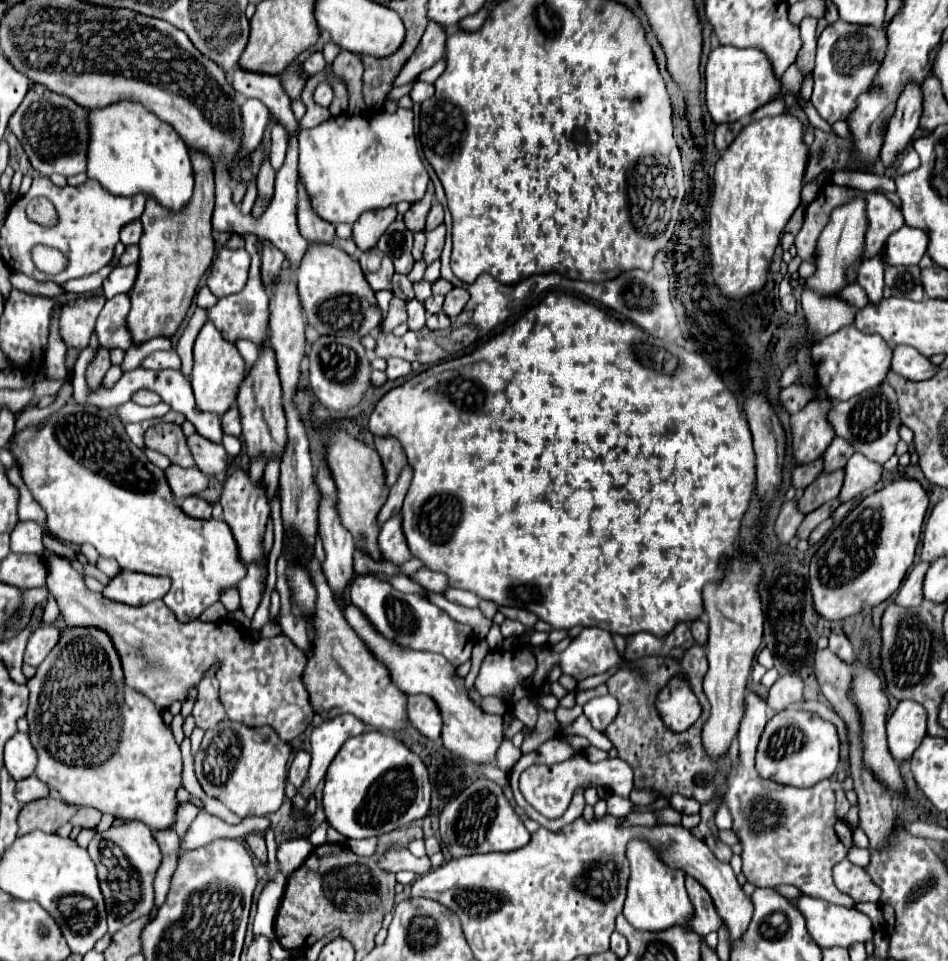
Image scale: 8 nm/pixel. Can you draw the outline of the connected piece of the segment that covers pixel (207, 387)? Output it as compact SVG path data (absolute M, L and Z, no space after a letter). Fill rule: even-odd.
M206 321L206 325L200 329L196 343L194 343L194 371L192 371L192 389L196 395L196 405L202 411L224 415L230 405L236 401L238 387L244 379L244 359L240 357L238 349L224 341L220 331L214 327L212 321Z

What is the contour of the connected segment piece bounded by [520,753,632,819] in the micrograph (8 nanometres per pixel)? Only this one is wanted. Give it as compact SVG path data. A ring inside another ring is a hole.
M578 753L570 761L564 761L564 763L552 766L533 765L520 775L520 791L522 791L524 799L546 819L562 817L572 801L574 791L576 789L590 789L590 787L594 787L594 789L606 787L606 789L614 791L616 795L628 797L632 791L632 769L622 759L606 759L606 761L590 763L582 753ZM530 787L536 793L536 797L530 797Z

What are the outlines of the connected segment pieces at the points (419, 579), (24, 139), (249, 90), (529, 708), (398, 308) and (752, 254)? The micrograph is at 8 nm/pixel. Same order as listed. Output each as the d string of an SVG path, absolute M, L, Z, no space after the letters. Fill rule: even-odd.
M426 567L412 573L410 577L412 577L412 581L416 581L422 587L426 587L430 591L436 591L436 593L444 593L448 589L448 577L442 575L442 573L434 573L434 571L426 569Z
M32 85L30 91L26 93L24 101L20 103L20 107L14 111L14 115L10 117L10 129L12 133L18 137L18 141L22 143L26 155L30 157L32 167L40 173L50 177L52 173L60 173L64 177L70 175L78 175L86 171L86 151L88 151L88 129L86 129L86 109L72 103L72 99L66 99L62 95L56 95L52 91L48 91L46 87L36 87Z
M236 65L232 71L232 87L244 97L260 99L272 111L276 121L284 123L288 135L292 135L292 131L298 129L298 121L294 119L294 113L290 109L290 97L284 91L280 75L254 73Z
M528 698L518 701L513 708L514 717L524 723L528 729L534 728L538 719L538 709Z
M394 297L394 299L390 301L390 309L388 309L386 317L384 317L382 329L388 333L388 331L392 331L394 327L398 327L400 323L404 323L406 317L408 317L408 315L406 315L406 301L400 299L400 297Z
M782 113L748 123L718 159L708 225L712 277L726 297L740 299L764 287L780 233L800 205L808 157L802 121Z

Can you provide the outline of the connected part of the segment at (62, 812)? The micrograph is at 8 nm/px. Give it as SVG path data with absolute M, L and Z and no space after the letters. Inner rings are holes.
M44 797L32 803L26 803L18 815L18 835L28 835L28 831L54 833L60 825L68 823L78 807L66 805L60 799Z

